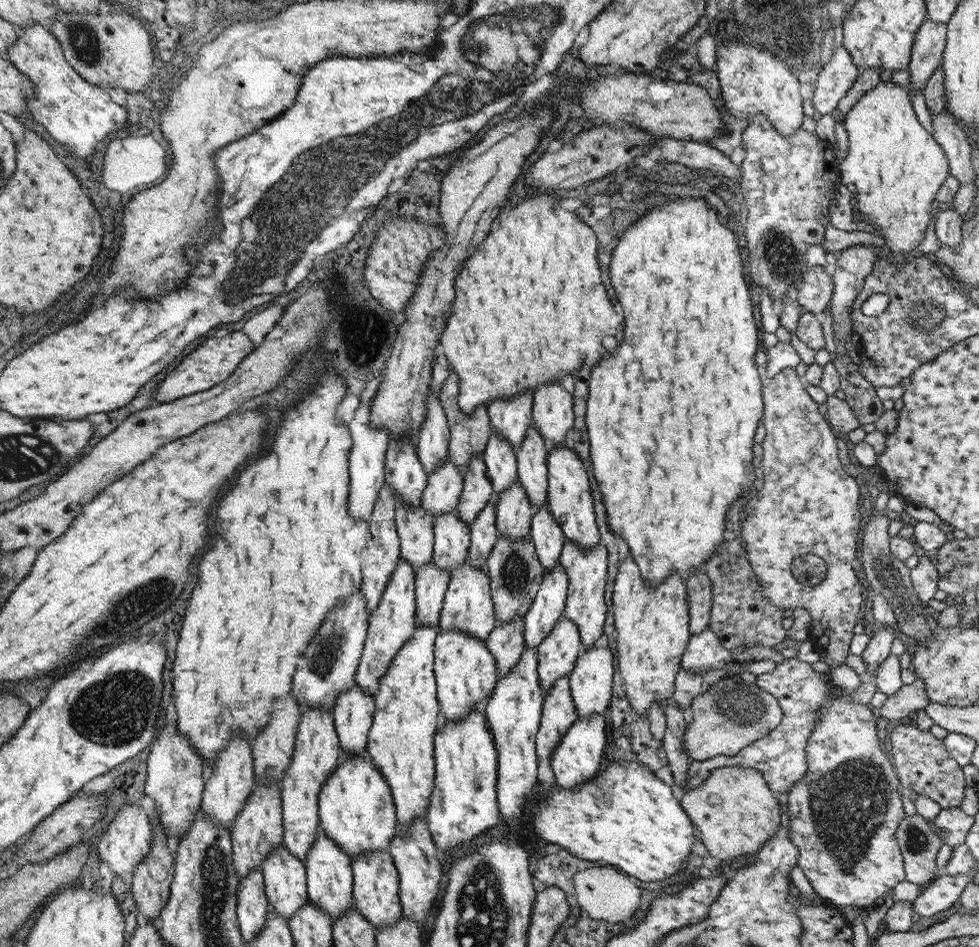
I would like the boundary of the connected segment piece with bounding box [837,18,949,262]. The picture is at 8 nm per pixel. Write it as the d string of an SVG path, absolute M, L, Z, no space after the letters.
M925 18L911 48L911 62L907 68L909 88L905 90L891 82L879 82L879 86L865 92L863 98L855 102L841 124L849 138L849 150L843 162L837 164L839 184L855 186L857 210L863 216L863 222L877 228L887 248L881 252L895 262L905 262L917 254L925 228L937 214L937 210L931 208L935 202L933 198L949 176L945 154L937 146L935 138L921 128L911 108L913 90L923 90L927 80L935 74L941 64L945 44L947 26Z

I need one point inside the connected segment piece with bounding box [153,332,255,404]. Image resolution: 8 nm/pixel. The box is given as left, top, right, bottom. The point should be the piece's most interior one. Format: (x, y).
(215, 360)

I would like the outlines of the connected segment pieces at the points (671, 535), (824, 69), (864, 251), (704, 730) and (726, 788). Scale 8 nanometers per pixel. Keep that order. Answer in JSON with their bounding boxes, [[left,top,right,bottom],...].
[[585,198,765,590],[811,42,859,116],[829,246,879,340],[685,678,781,762],[681,766,781,868]]

